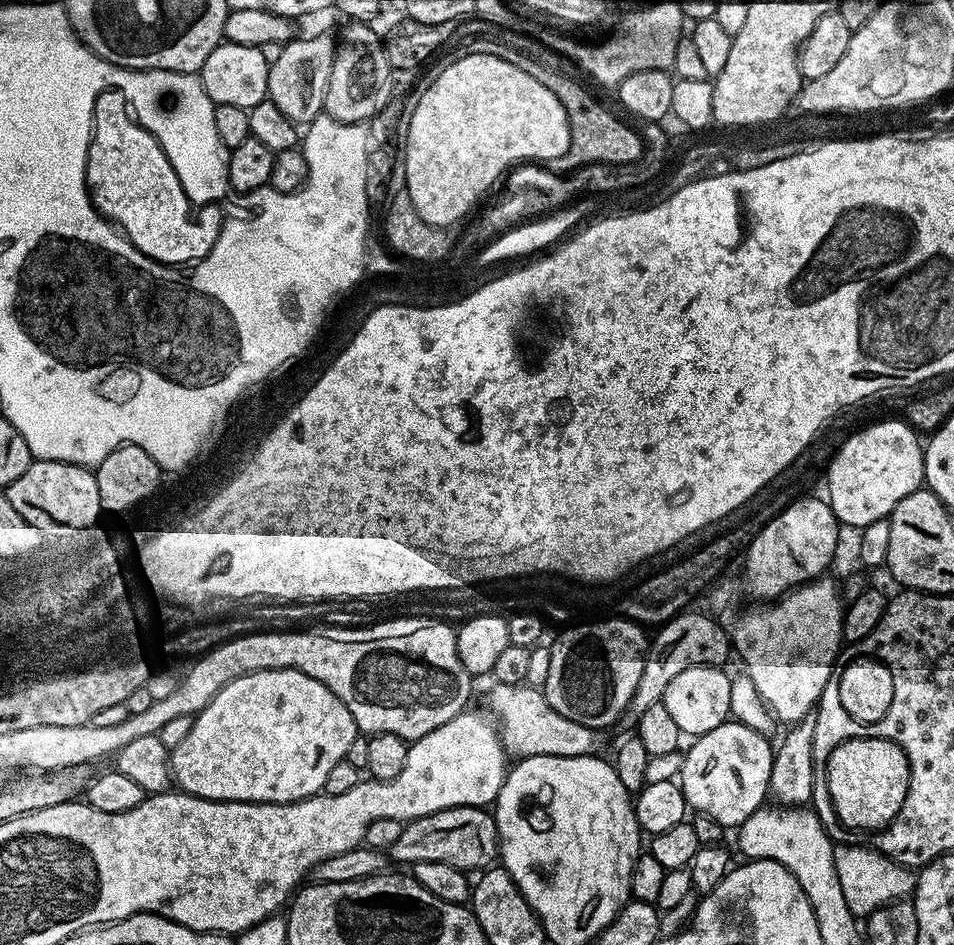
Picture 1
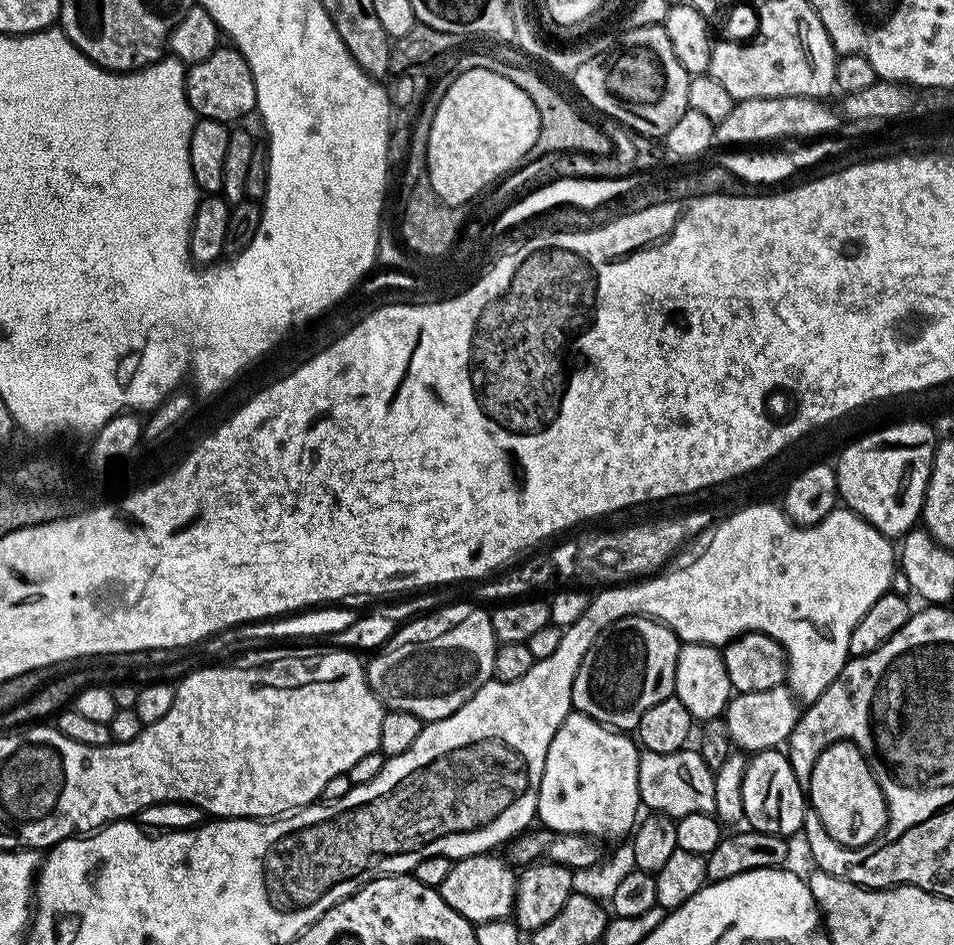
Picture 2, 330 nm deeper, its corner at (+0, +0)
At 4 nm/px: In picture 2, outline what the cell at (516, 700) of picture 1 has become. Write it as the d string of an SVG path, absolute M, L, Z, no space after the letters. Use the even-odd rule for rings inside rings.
M685 746L678 752L654 754L641 751L638 762L638 794L641 805L653 813L679 818L686 814L715 813L714 773L702 762L699 751Z

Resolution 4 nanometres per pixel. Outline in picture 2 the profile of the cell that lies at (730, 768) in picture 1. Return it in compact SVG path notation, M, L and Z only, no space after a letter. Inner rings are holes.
M767 748L765 752L757 752L748 760L746 774L742 778L742 806L747 827L753 832L765 832L771 836L792 838L804 827L806 811L806 788L794 774L787 755L775 748Z

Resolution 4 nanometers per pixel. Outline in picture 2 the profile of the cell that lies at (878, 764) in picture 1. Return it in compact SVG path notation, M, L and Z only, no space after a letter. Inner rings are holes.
M832 743L818 756L806 786L811 811L822 819L830 838L847 848L873 844L888 825L888 807L881 788L874 779L868 760L853 743Z

